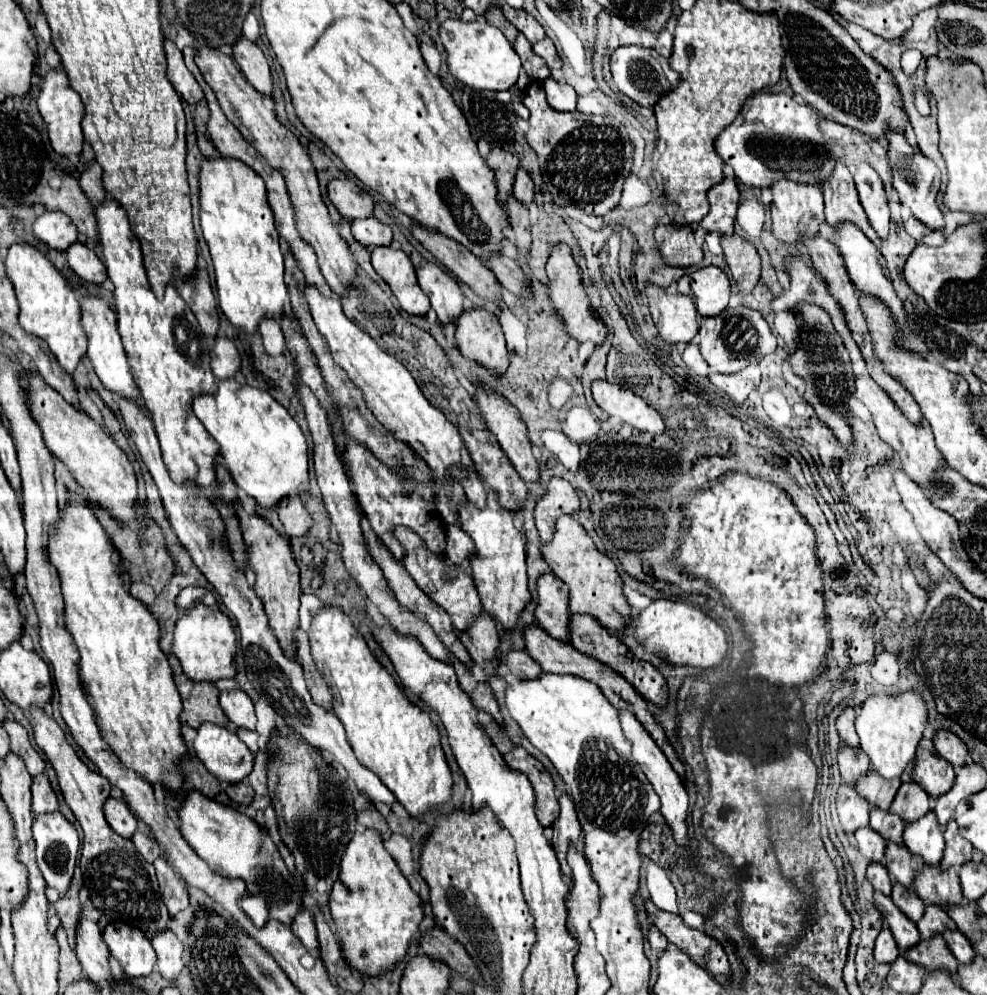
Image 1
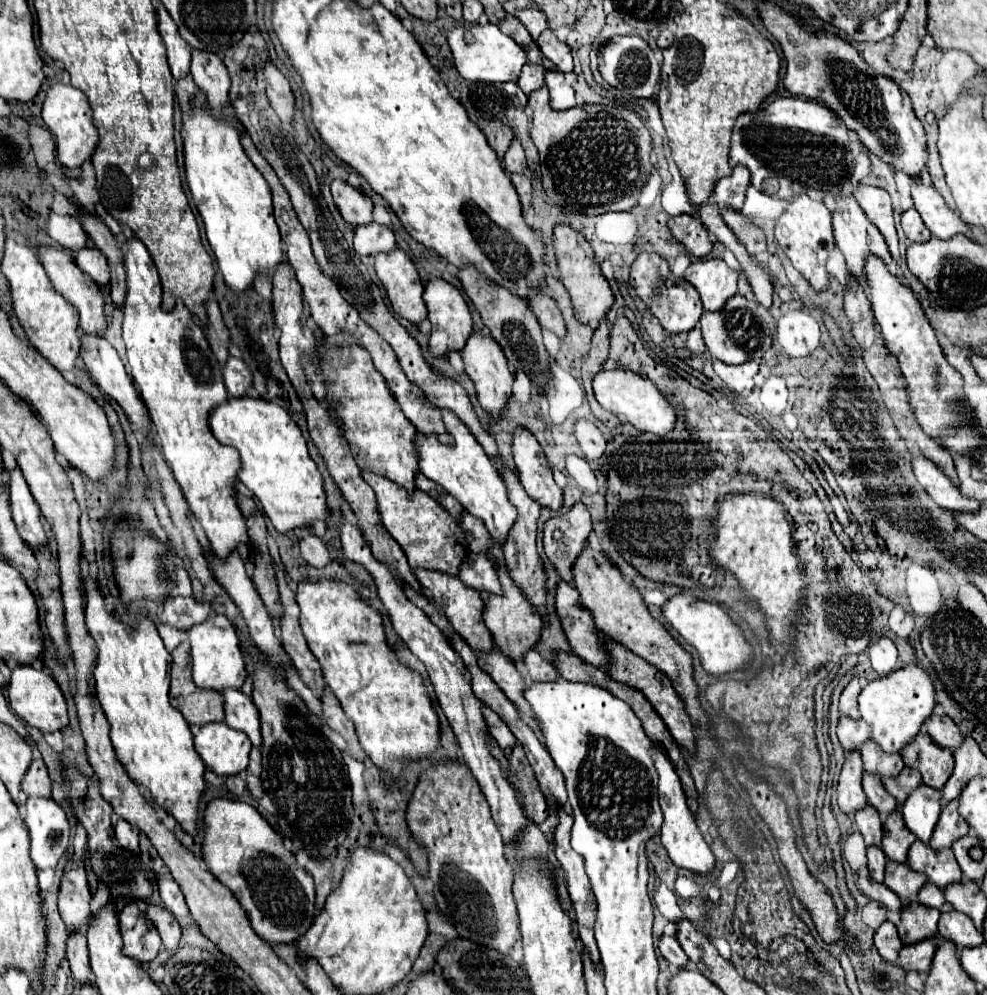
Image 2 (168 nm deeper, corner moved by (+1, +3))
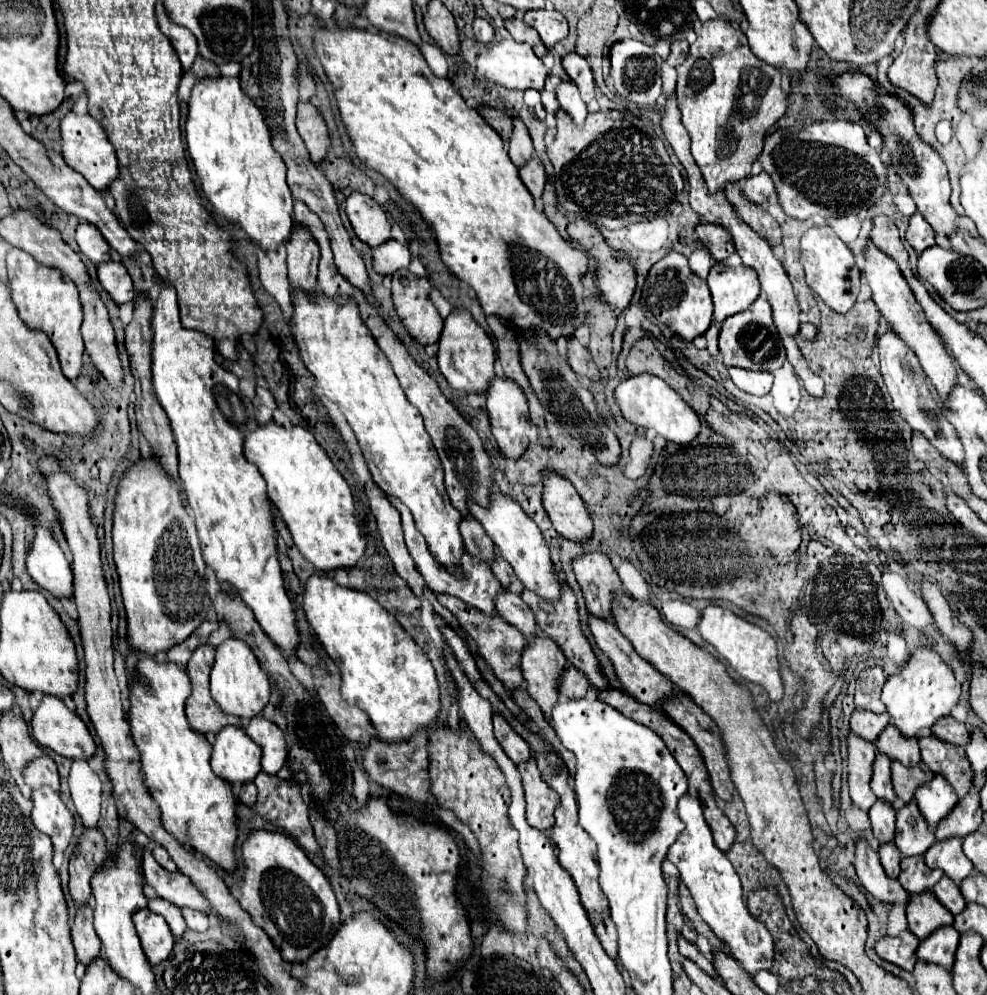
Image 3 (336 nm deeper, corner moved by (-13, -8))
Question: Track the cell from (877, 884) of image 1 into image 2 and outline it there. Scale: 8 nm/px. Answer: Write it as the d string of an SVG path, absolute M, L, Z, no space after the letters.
M867 847L867 865L869 865L869 873L875 881L883 883L883 873L885 873L885 863L887 857L879 847Z

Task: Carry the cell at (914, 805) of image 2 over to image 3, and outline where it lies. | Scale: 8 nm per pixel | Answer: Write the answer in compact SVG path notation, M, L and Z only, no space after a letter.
M935 776L931 784L927 786L919 786L919 790L915 792L915 800L919 804L919 810L923 814L923 818L927 820L927 824L935 830L937 824L955 808L955 804L959 802L957 794L951 790L951 786L947 786L947 782L943 782L943 778Z

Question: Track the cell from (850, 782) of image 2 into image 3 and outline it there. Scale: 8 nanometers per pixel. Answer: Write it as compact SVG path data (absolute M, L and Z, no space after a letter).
M849 734L849 794L855 806L869 810L875 804L875 794L869 788L875 762L875 744L863 742Z

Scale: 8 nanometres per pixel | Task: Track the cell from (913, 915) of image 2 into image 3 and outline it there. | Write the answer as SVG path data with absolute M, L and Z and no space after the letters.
M927 890L927 894L911 896L911 902L907 904L907 920L909 932L913 932L919 940L925 940L935 930L951 926L953 914L945 906L939 906L939 902L931 898L931 890Z

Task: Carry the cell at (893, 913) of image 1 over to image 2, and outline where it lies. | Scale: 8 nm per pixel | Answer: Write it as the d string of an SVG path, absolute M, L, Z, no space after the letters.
M861 865L857 877L859 877L859 879L857 879L859 887L863 889L863 893L865 893L869 899L887 905L887 907L889 907L891 911L895 911L895 913L901 911L901 907L903 907L901 899L897 899L897 895L895 895L893 891L889 891L889 887L885 887L883 883L877 883L875 879L871 879L871 875L869 875L869 871L867 871L865 865Z

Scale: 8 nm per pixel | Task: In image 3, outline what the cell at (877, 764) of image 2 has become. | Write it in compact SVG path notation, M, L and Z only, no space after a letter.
M887 726L887 730L883 730L883 734L877 738L875 742L879 754L885 754L887 758L901 762L903 766L917 766L921 760L919 754L919 746L917 740L907 740L907 738L899 738L899 732L895 730L895 726Z

